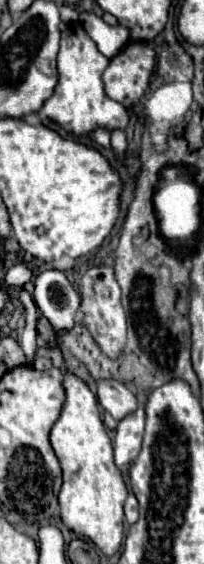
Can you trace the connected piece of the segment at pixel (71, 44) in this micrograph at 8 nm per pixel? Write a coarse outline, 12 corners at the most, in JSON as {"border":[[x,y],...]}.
{"border":[[80,24],[58,52],[54,116],[74,136],[126,128],[108,98],[110,60]]}

